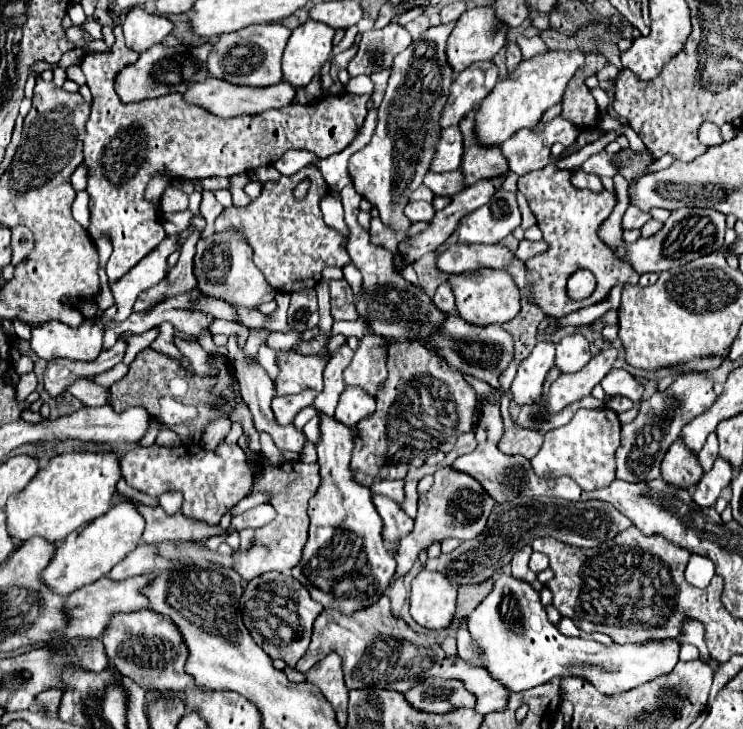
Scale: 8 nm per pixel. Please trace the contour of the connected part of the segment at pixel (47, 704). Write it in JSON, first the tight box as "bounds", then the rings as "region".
{"bounds":[38,687,62,713],"region":[[[50,687],[50,689],[42,691],[42,695],[38,695],[38,705],[44,707],[48,713],[56,713],[58,705],[60,705],[60,697],[62,697],[62,689]]]}

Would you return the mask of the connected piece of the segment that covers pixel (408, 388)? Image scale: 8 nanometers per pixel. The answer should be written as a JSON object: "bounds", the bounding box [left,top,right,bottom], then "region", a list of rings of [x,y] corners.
{"bounds":[352,343,478,487],"region":[[[392,343],[388,347],[388,379],[382,387],[378,387],[376,403],[376,411],[362,419],[356,427],[358,439],[352,451],[352,471],[356,481],[366,487],[384,479],[406,479],[410,465],[422,467],[430,455],[438,451],[450,453],[456,439],[474,429],[478,395],[462,373],[450,369],[420,343]]]}

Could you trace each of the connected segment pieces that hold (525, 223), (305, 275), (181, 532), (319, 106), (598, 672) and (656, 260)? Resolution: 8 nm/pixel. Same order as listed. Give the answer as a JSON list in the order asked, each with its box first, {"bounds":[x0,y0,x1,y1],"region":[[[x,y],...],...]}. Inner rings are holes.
[{"bounds":[516,191,536,229],"region":[[[518,191],[516,193],[517,202],[522,216],[522,229],[528,229],[532,225],[536,225],[536,217],[532,215],[528,201],[523,193]]]},{"bounds":[216,165,350,293],"region":[[[308,165],[292,177],[280,177],[280,181],[266,181],[258,199],[246,207],[228,207],[216,219],[216,231],[236,231],[254,249],[254,263],[266,275],[266,281],[282,293],[296,291],[300,287],[316,287],[322,279],[326,265],[344,267],[350,257],[342,251],[342,235],[330,229],[320,211],[320,201],[328,195],[328,183],[324,181],[316,165]],[[302,179],[312,179],[312,187],[304,201],[292,197],[292,189]]]},{"bounds":[138,503,220,543],"region":[[[138,503],[142,515],[146,519],[146,531],[142,535],[144,543],[160,543],[160,541],[202,541],[212,535],[220,535],[220,527],[210,527],[208,523],[198,523],[196,519],[186,519],[182,513],[170,517],[162,511],[162,507],[146,507]]]},{"bounds":[80,25,370,283],"region":[[[120,25],[114,27],[114,35],[116,41],[108,53],[88,53],[80,63],[94,97],[84,137],[84,165],[88,169],[86,191],[90,193],[88,233],[94,239],[108,237],[112,241],[114,253],[106,265],[110,283],[120,281],[168,237],[156,203],[144,199],[152,177],[160,175],[168,181],[198,179],[202,175],[232,177],[270,165],[290,149],[306,149],[316,157],[330,157],[352,143],[368,115],[370,95],[352,93],[324,97],[314,105],[294,103],[280,111],[238,115],[232,119],[222,119],[198,105],[186,103],[182,93],[122,103],[114,91],[116,75],[126,65],[134,63],[140,53],[126,47]]]},{"bounds":[468,575,680,695],"region":[[[502,575],[488,597],[470,613],[468,629],[480,649],[488,673],[510,691],[526,691],[560,675],[590,679],[606,695],[634,689],[646,681],[670,673],[678,663],[680,643],[660,639],[632,645],[602,645],[590,637],[566,637],[546,617],[538,591],[514,575]]]},{"bounds":[598,175,726,275],"region":[[[618,175],[618,179],[614,179],[614,183],[616,183],[616,191],[618,191],[618,203],[616,203],[612,215],[600,225],[598,235],[614,251],[614,255],[618,259],[630,263],[632,269],[638,275],[650,273],[650,271],[656,271],[656,269],[664,271],[664,269],[682,265],[684,263],[684,251],[686,251],[686,263],[688,263],[688,261],[698,259],[702,255],[714,253],[716,249],[720,249],[724,245],[726,217],[720,211],[700,209],[700,207],[682,207],[682,209],[676,209],[656,235],[652,235],[648,239],[640,237],[634,243],[626,243],[624,237],[622,237],[622,233],[624,233],[624,229],[622,229],[622,215],[624,215],[624,209],[626,209],[626,203],[628,203],[628,181]]]}]

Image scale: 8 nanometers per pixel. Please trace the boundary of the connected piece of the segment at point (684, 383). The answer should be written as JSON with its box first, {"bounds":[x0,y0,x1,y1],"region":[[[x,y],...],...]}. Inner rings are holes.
{"bounds":[616,375,716,481],"region":[[[702,375],[678,377],[666,391],[662,393],[656,391],[650,399],[642,401],[638,419],[622,427],[622,445],[616,451],[616,479],[622,479],[622,481],[658,479],[660,463],[670,443],[674,443],[680,437],[686,423],[702,415],[716,401],[712,385],[714,383]]]}

